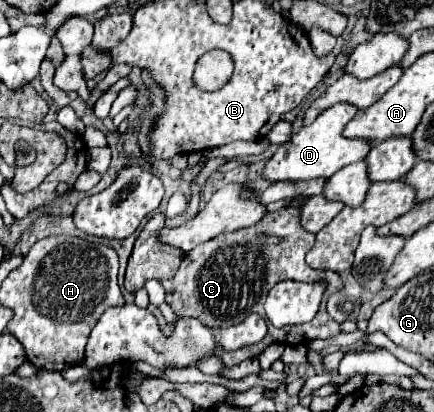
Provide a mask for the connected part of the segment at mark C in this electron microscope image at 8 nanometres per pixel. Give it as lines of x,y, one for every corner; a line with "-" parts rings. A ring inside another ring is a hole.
309,197
293,207
273,211
251,227
217,235
215,239
201,243
189,251
183,257
177,275
171,281
161,281
167,291
167,303
175,309
175,313
179,317
195,317
209,327
227,327
239,323
247,313
261,313
261,293
267,293
275,283
283,279
327,279
329,287
325,295
329,297
333,293
339,293
343,289
343,279
339,273
311,269
305,263
305,255
315,243
315,235
303,231
303,225
299,225
299,209
303,203
307,203
307,199
-
259,233
279,235
283,241
279,245
263,247
257,243

